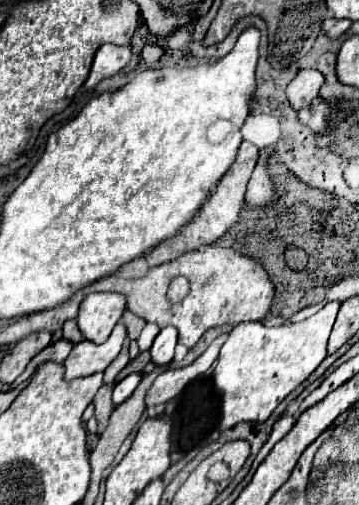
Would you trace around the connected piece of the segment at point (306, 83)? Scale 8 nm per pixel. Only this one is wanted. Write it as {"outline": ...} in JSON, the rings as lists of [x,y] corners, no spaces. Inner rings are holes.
{"outline":[[[314,68],[300,70],[296,74],[296,78],[286,88],[286,96],[288,96],[290,106],[296,112],[310,106],[312,100],[318,98],[318,90],[320,90],[322,82],[324,82],[324,76],[318,70],[314,70]]]}

